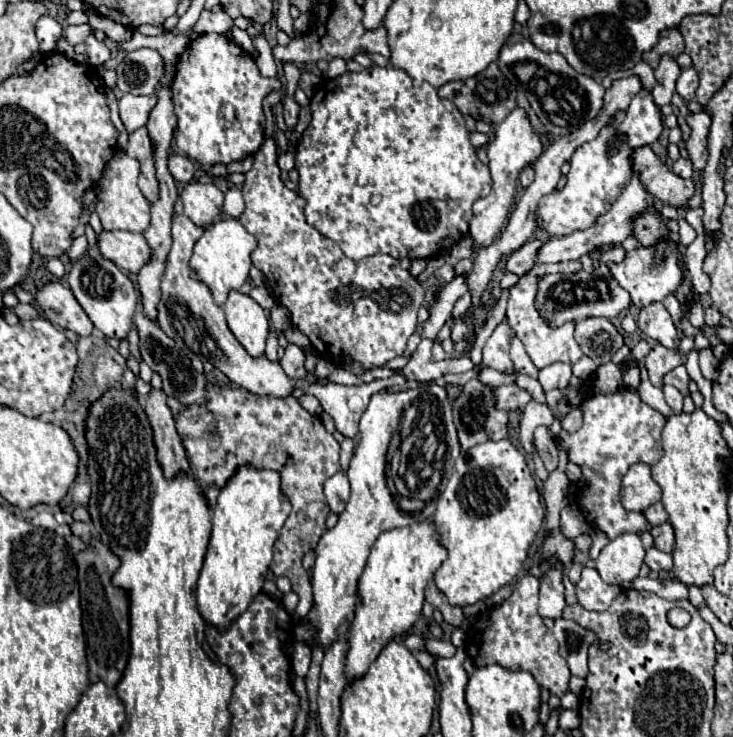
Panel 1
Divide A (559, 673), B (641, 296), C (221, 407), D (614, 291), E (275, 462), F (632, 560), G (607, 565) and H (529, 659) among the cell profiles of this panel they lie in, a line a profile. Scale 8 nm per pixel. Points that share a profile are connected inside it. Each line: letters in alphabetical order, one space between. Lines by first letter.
A H
B
C E
D
F G

